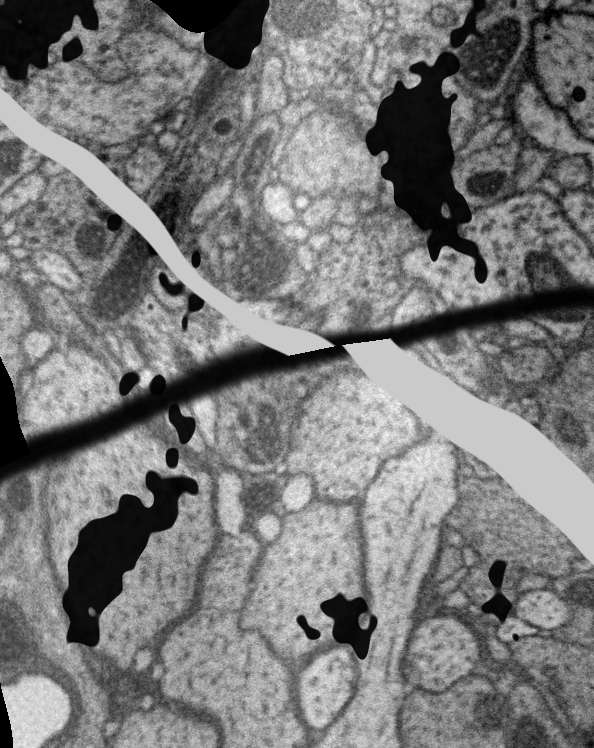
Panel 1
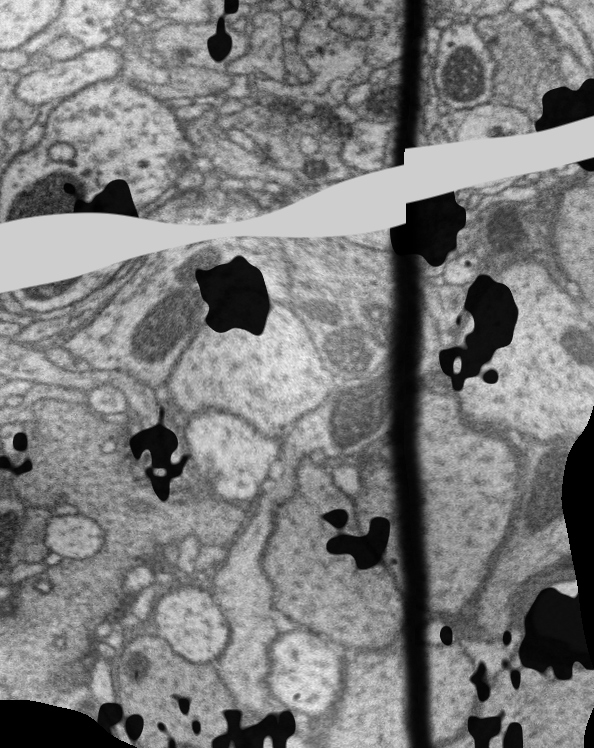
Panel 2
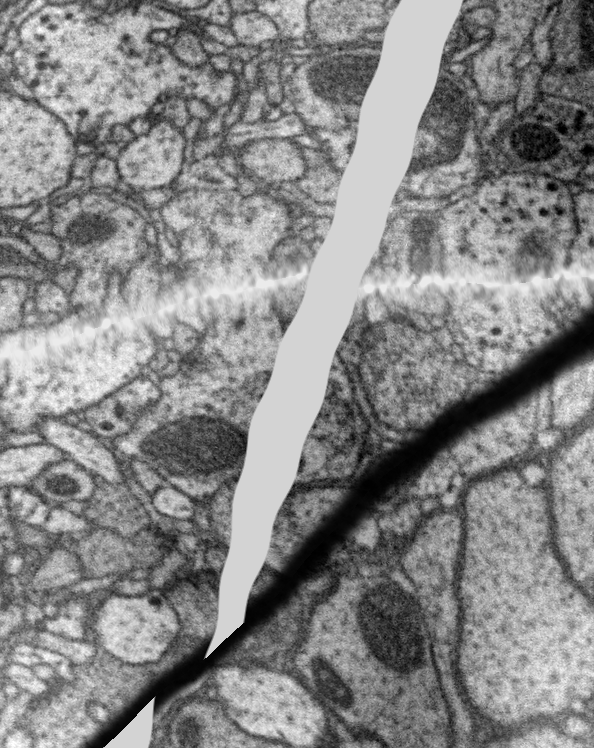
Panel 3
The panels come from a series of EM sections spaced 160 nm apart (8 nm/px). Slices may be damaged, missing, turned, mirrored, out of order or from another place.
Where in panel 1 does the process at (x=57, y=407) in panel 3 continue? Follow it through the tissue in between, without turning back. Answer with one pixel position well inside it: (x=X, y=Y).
(x=515, y=271)

